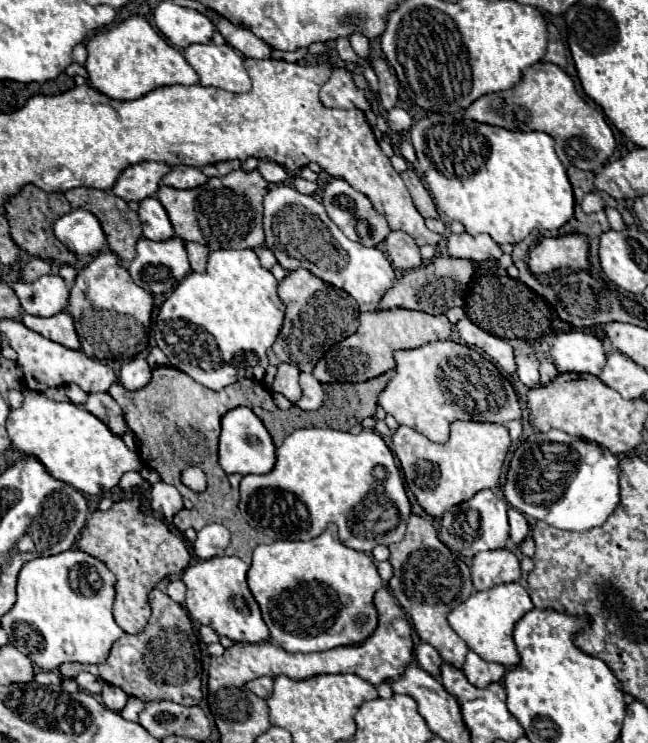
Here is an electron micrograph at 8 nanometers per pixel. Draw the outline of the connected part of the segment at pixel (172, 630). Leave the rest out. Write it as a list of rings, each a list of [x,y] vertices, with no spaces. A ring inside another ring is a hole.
[[[152,589],[148,595],[152,603],[152,617],[144,631],[136,635],[122,635],[114,643],[110,657],[102,665],[82,665],[64,663],[60,673],[74,679],[80,671],[88,671],[110,685],[120,687],[126,695],[138,697],[140,701],[150,699],[170,699],[182,705],[198,705],[204,697],[202,693],[202,653],[200,639],[192,625],[186,605],[172,601],[164,591]]]

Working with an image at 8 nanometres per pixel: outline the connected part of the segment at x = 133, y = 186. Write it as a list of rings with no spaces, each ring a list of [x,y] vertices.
[[[144,161],[144,163],[132,165],[122,171],[112,191],[126,201],[142,201],[146,197],[156,195],[160,187],[160,179],[170,169],[172,169],[170,165],[160,161]]]

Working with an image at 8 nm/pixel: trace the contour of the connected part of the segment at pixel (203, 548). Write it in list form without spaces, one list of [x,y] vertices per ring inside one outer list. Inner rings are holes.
[[[212,523],[206,525],[202,531],[198,531],[198,537],[194,541],[194,553],[200,559],[212,559],[218,555],[224,555],[224,549],[230,543],[230,533],[226,527]]]

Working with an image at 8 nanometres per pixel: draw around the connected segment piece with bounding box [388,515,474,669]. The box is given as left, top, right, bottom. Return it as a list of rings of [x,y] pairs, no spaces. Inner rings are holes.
[[[412,515],[404,539],[400,543],[390,545],[388,561],[394,567],[394,577],[390,579],[392,595],[398,599],[400,607],[410,617],[418,637],[424,643],[436,647],[448,665],[460,669],[464,665],[468,647],[448,625],[446,617],[474,593],[468,565],[454,557],[454,553],[438,539],[432,521],[420,515]]]

